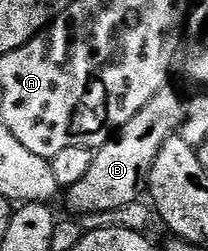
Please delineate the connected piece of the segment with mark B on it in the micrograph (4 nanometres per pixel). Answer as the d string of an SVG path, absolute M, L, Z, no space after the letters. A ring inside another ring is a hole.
M164 90L132 118L124 127L114 133L108 143L94 152L92 166L84 178L65 189L67 213L82 216L98 216L101 212L117 212L139 203L141 194L147 187L150 171L156 162L156 154L173 136L179 135L181 126L186 121L186 104L176 93Z

